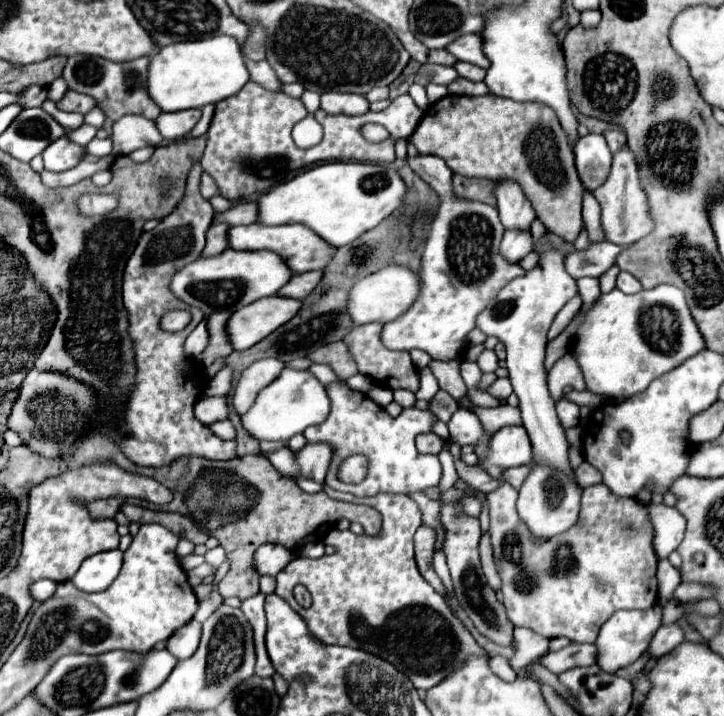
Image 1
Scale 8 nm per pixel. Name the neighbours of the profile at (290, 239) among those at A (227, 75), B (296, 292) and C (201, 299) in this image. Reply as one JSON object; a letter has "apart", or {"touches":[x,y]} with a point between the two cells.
{"A":"apart","B":{"touches":[307,270]},"C":{"touches":[266,250]}}

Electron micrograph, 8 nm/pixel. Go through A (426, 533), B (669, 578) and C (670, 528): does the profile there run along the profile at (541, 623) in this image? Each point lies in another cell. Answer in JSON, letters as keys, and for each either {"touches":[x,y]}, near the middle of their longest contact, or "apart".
{"A":"apart","B":{"touches":[656,579]},"C":{"touches":[653,532]}}

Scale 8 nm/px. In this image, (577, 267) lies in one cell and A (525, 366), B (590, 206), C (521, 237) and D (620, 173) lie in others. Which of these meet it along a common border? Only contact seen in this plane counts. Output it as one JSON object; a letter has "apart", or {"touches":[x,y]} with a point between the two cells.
{"A":{"touches":[566,267]},"B":{"touches":[598,241]},"C":"apart","D":{"touches":[616,244]}}

